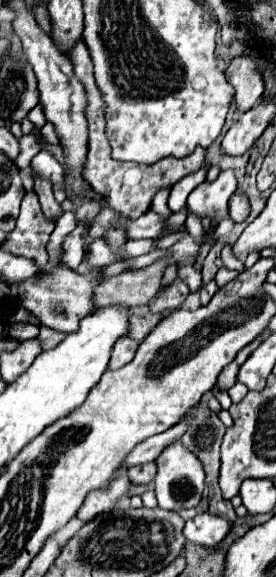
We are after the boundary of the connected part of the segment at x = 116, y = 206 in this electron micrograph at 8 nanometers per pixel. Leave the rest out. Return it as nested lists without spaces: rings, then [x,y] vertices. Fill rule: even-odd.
[[[80,40],[74,50],[70,52],[70,62],[74,66],[76,76],[82,80],[86,92],[88,92],[88,130],[90,130],[90,148],[88,148],[88,168],[84,168],[86,181],[90,182],[90,186],[94,188],[94,192],[98,192],[106,206],[110,206],[114,212],[118,212],[124,218],[136,220],[140,218],[144,212],[148,212],[150,202],[154,198],[154,194],[164,188],[164,186],[174,186],[182,176],[196,172],[204,160],[206,152],[194,152],[192,156],[188,156],[188,160],[176,160],[176,158],[168,158],[168,160],[160,160],[152,166],[146,164],[132,164],[132,162],[116,162],[110,156],[110,144],[104,136],[104,100],[100,96],[100,90],[96,88],[94,76],[92,76],[92,60],[88,56],[88,48],[86,44]]]

